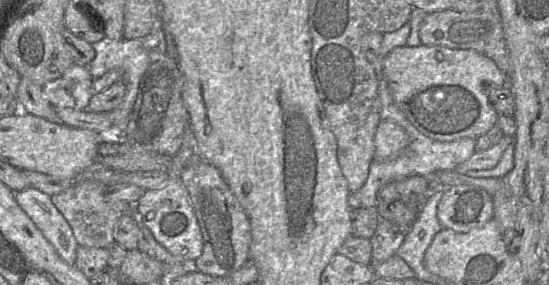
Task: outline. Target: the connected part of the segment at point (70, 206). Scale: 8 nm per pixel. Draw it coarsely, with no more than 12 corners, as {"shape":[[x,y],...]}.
{"shape":[[81,181],[51,196],[78,245],[107,249],[129,202]]}

